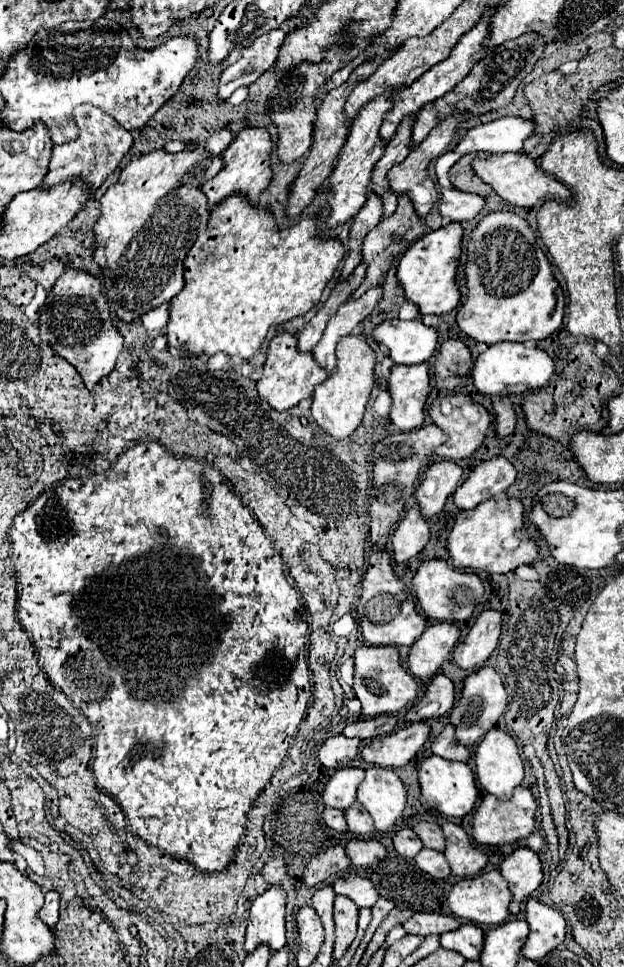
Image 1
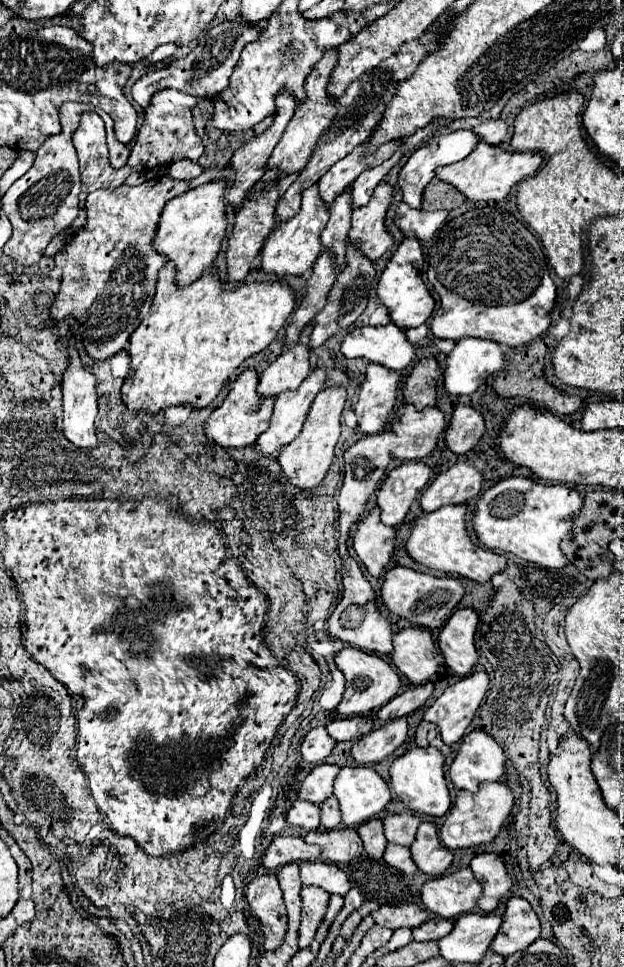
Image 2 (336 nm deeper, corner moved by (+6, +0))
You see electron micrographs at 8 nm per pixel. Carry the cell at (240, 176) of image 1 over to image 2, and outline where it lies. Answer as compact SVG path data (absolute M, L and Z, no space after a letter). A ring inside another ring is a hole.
M223 180L209 182L181 194L179 198L173 198L163 208L155 236L151 240L151 248L175 264L177 286L187 286L195 282L207 268L213 266L217 258L221 240L225 236L225 226L227 226L225 202L223 202L225 188L227 188L227 182Z

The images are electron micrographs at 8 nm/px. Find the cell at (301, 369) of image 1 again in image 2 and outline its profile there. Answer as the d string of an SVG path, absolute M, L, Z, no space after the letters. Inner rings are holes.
M245 370L245 372L239 374L239 378L235 380L231 392L223 400L223 404L219 408L215 408L213 414L205 422L205 436L211 444L217 444L225 450L245 448L251 442L255 442L255 438L263 430L267 430L273 398L259 398L257 382L259 382L259 376L257 376L255 370Z

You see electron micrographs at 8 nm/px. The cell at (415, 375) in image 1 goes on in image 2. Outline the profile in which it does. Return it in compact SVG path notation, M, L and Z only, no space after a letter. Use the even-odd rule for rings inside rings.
M367 364L367 374L359 386L359 398L353 408L357 428L363 434L379 434L395 404L395 392L401 374L379 364Z

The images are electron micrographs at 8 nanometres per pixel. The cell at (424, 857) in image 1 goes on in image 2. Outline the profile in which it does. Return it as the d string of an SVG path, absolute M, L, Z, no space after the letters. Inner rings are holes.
M387 844L385 852L383 852L383 860L397 868L399 872L405 872L405 874L415 874L417 872L417 866L411 862L411 852L409 848L405 846L397 846L397 844Z

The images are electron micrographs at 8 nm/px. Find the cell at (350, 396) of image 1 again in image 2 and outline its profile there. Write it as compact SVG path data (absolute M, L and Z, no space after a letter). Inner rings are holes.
M325 388L323 392L319 392L317 398L311 404L311 410L309 410L309 414L305 418L301 434L279 452L277 462L281 466L281 474L295 488L309 490L309 488L317 486L323 480L325 472L329 470L329 466L333 462L333 448L335 448L339 432L341 432L339 416L343 412L345 398L347 398L345 388Z

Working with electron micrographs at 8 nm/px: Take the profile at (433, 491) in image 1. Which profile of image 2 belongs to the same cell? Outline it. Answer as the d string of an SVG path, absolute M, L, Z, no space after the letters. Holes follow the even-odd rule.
M405 462L399 468L393 468L377 490L381 522L387 526L401 524L429 478L431 468L423 462Z

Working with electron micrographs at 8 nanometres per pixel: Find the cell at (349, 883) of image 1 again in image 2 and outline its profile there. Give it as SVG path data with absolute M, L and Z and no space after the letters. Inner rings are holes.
M303 862L299 864L299 876L303 884L319 886L329 894L343 896L351 888L345 872L335 864L327 864L327 862Z

